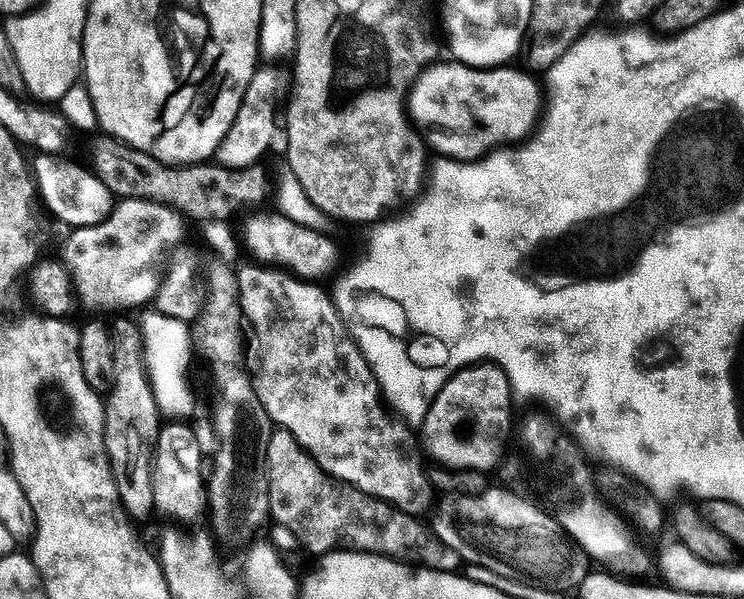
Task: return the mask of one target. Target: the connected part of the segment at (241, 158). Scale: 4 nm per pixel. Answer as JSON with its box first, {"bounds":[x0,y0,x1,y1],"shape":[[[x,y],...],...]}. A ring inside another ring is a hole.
{"bounds":[215,66,290,168],"shape":[[[280,66],[257,67],[252,84],[244,95],[244,104],[238,110],[232,128],[215,154],[215,159],[225,168],[245,168],[259,164],[276,140],[276,119],[281,119],[282,109],[290,96],[290,76]],[[268,67],[268,68],[264,68]]]}

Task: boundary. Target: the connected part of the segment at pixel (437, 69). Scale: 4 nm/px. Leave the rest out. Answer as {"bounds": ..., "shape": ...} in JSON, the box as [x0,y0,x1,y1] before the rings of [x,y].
{"bounds":[406,62,542,160],"shape":[[[433,62],[420,73],[416,83],[412,85],[406,97],[406,111],[415,127],[422,133],[423,139],[426,141],[429,149],[437,148],[439,155],[444,158],[453,158],[459,160],[477,160],[481,156],[487,156],[489,152],[501,147],[512,146],[517,142],[523,141],[537,127],[538,121],[542,115],[542,88],[536,85],[537,77],[531,71],[523,70],[519,72],[513,66],[501,66],[499,68],[472,68],[468,64],[459,62],[447,62],[448,64],[440,64],[441,62]]]}

